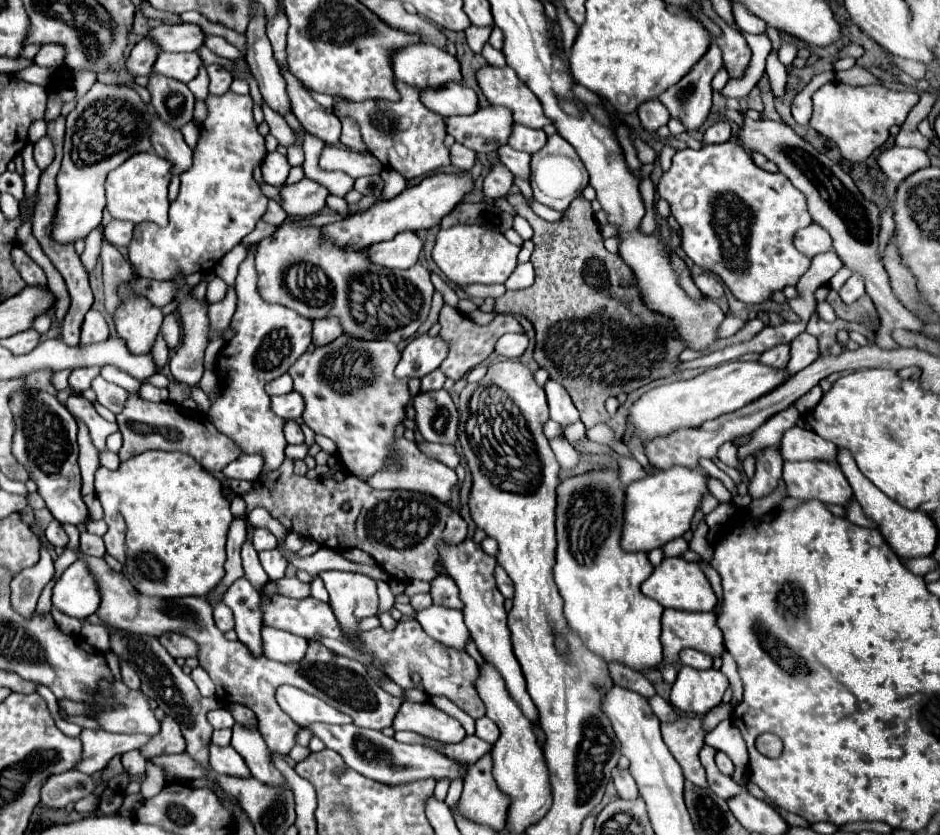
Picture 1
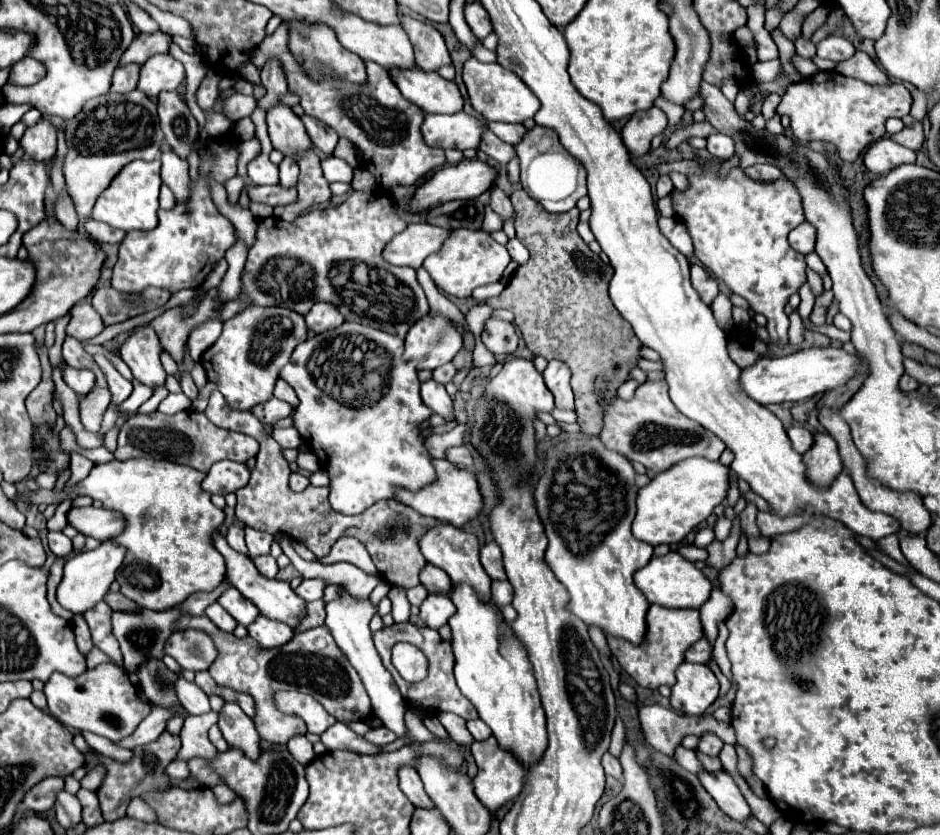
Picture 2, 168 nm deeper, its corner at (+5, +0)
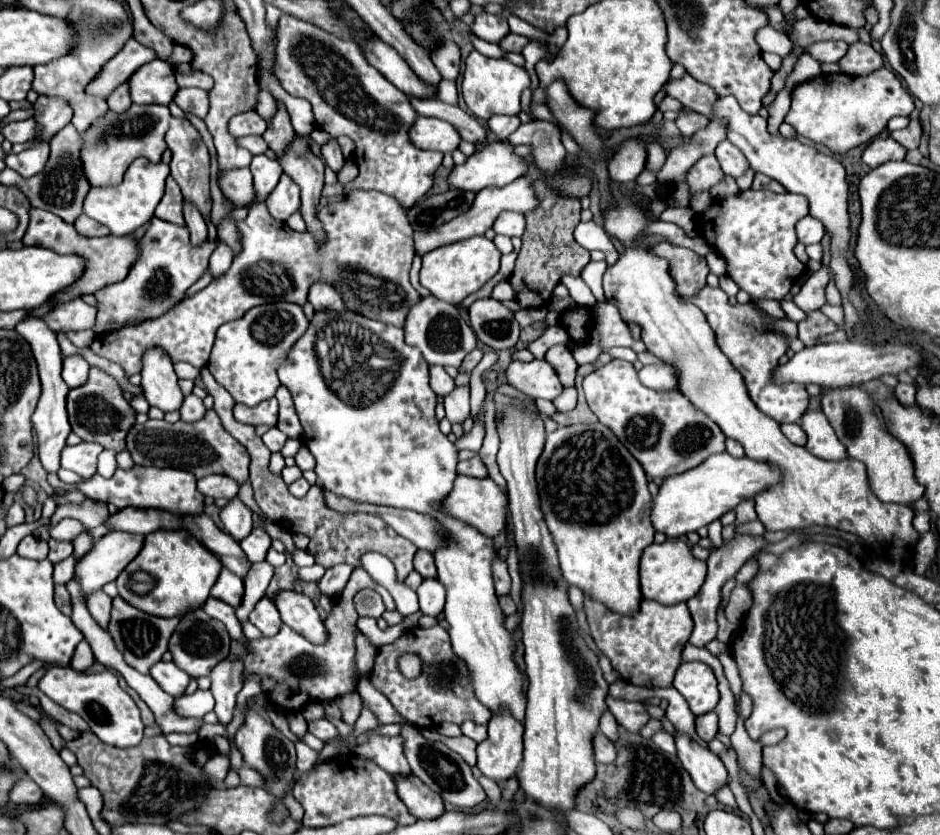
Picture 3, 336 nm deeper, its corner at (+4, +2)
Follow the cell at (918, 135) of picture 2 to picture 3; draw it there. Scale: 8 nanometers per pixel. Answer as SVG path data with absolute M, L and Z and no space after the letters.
M920 120L911 121L908 127L896 130L890 133L890 136L899 141L905 149L917 149L919 147L919 139L921 139L923 128Z

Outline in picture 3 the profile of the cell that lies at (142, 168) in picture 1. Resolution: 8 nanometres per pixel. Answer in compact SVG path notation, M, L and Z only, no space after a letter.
M145 157L135 159L119 185L113 187L91 187L89 195L85 197L83 213L97 223L105 225L111 235L129 235L137 231L141 225L145 225L157 207L157 201L161 201L163 191L165 191L165 179L169 175L169 165L165 163L151 163Z

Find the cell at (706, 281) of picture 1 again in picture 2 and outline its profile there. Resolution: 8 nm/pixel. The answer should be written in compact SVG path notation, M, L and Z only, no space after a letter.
M692 265L690 273L692 273L692 287L698 291L700 299L704 303L712 305L712 301L718 295L718 283L716 283L716 279L710 277L710 273L704 267L700 267L700 265Z

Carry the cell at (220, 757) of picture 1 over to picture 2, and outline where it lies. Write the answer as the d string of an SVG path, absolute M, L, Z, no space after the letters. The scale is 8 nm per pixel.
M210 711L206 715L188 715L184 719L184 727L180 731L182 747L178 751L180 761L190 761L194 757L202 759L214 759L218 755L218 749L208 739L208 729L216 723L218 713Z

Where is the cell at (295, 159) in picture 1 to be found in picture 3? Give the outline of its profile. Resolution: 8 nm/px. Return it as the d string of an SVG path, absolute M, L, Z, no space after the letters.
M285 173L275 191L267 197L267 209L277 221L287 221L299 209L299 189L289 177L285 177Z

